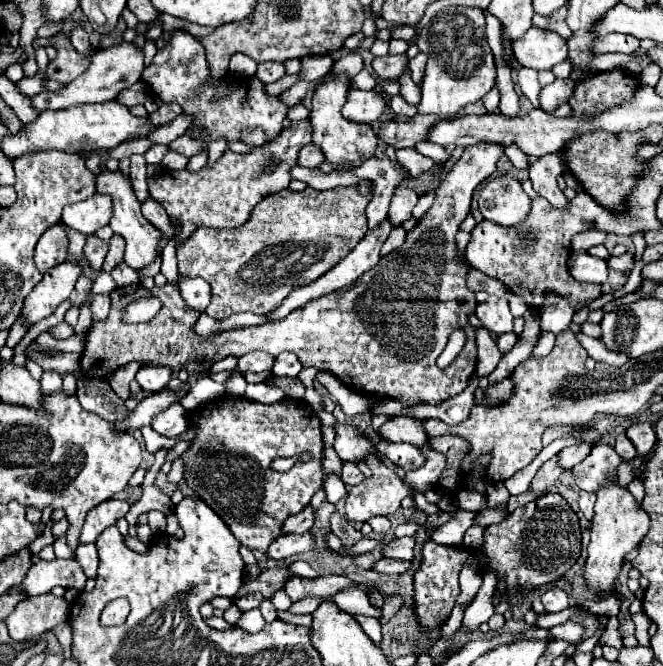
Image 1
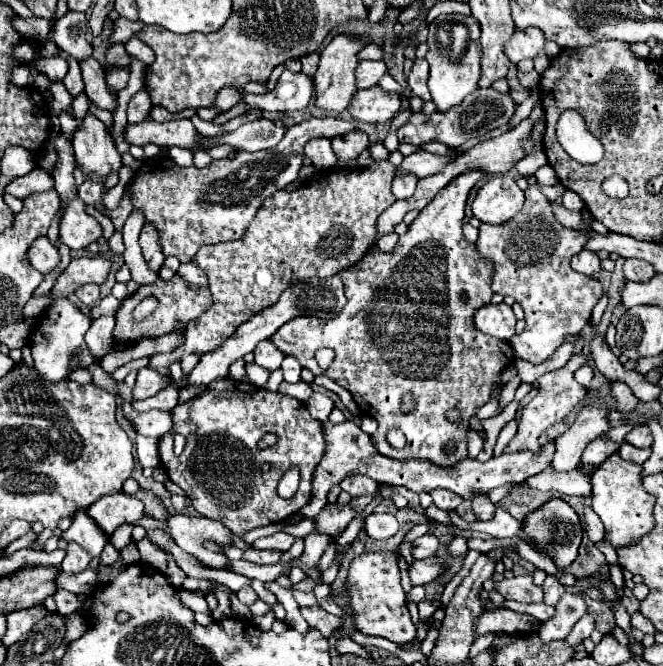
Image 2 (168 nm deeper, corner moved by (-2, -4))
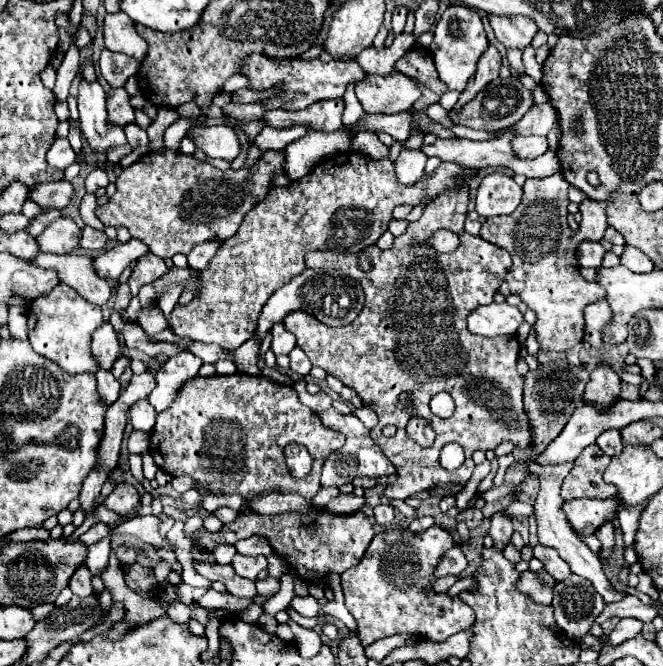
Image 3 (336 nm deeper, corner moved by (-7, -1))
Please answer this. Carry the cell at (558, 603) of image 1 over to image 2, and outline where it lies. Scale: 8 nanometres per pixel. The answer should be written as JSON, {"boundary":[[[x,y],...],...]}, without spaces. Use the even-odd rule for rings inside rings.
{"boundary":[[[547,578],[547,580],[543,582],[543,592],[545,592],[543,604],[547,604],[547,606],[555,606],[555,602],[559,602],[561,594],[565,592],[565,588],[557,582],[557,578]]]}

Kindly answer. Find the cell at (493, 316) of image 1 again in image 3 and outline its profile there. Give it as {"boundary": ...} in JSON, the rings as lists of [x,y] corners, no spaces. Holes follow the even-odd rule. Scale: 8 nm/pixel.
{"boundary":[[[490,303],[468,315],[468,331],[482,337],[514,335],[522,323],[522,313],[508,303]]]}

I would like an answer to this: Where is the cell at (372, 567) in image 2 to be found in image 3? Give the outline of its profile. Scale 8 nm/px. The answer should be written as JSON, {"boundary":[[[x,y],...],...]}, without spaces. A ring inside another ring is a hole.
{"boundary":[[[392,525],[374,535],[360,563],[342,573],[342,591],[348,611],[358,623],[358,637],[362,645],[370,645],[376,639],[410,633],[428,641],[446,641],[458,631],[466,631],[474,625],[474,611],[462,599],[454,599],[448,593],[434,593],[434,569],[442,555],[456,545],[452,533],[432,525],[420,533],[417,555],[412,551],[412,531],[406,525]]]}

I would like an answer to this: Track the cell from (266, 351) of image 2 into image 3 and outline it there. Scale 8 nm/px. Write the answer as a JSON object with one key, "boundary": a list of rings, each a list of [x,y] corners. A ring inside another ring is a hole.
{"boundary":[[[282,321],[276,323],[276,327],[272,327],[272,335],[272,351],[276,355],[288,355],[296,347],[296,337],[290,331],[286,331]]]}

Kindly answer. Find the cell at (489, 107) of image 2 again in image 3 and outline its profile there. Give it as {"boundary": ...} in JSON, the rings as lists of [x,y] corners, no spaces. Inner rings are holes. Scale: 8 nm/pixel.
{"boundary":[[[498,77],[492,83],[488,83],[484,91],[476,95],[476,99],[466,103],[460,113],[450,111],[450,119],[454,125],[466,125],[466,127],[484,129],[484,131],[498,131],[520,121],[530,107],[532,107],[532,93],[520,83],[518,77],[508,77],[508,79]]]}

